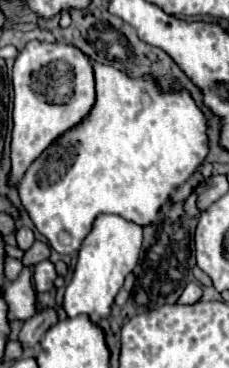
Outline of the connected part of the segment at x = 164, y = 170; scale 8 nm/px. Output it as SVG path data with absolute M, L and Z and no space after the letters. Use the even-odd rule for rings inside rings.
M89 59L95 71L95 105L89 115L55 139L27 169L19 181L21 203L27 209L37 231L45 235L51 247L61 253L79 251L83 239L89 235L93 221L101 213L115 213L141 227L149 225L167 197L183 185L191 173L205 161L209 153L207 117L195 105L187 89L159 91L153 75L129 77L111 65L101 65Z

